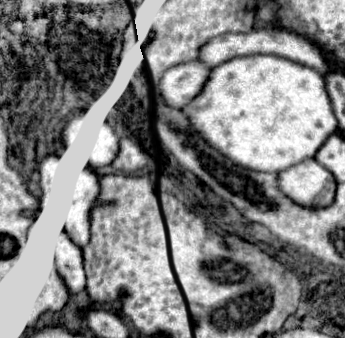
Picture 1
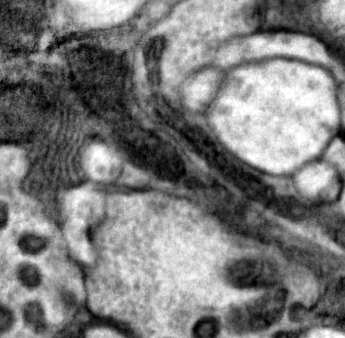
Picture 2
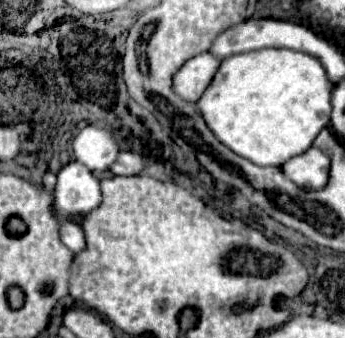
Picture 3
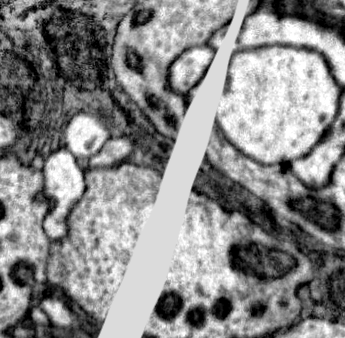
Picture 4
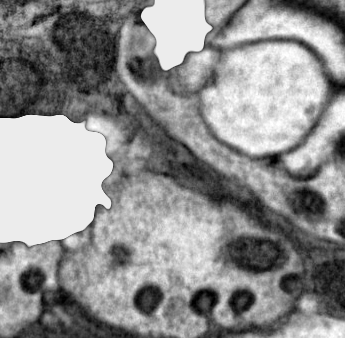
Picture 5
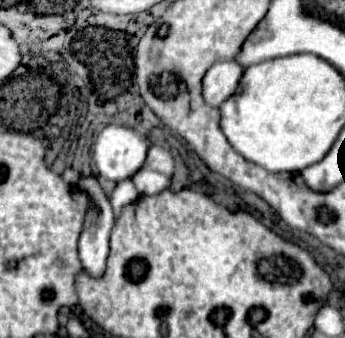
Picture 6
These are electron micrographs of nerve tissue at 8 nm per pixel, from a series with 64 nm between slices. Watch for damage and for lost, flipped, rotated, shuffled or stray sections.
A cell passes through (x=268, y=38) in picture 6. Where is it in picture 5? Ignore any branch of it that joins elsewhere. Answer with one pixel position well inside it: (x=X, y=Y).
(x=262, y=18)

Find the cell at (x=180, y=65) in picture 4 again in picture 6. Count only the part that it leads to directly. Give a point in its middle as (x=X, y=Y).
(x=223, y=79)

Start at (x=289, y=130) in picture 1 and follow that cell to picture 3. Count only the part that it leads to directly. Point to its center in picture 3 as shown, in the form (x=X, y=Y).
(x=268, y=105)

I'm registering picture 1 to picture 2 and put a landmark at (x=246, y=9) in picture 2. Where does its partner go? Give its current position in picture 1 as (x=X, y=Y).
(x=242, y=6)

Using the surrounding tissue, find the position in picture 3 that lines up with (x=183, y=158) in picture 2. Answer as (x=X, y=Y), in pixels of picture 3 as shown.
(x=169, y=145)

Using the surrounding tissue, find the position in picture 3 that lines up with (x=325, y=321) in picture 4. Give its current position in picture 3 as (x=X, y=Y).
(x=324, y=322)

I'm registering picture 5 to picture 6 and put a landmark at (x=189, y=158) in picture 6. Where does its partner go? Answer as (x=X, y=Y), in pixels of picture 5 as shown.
(x=172, y=144)

